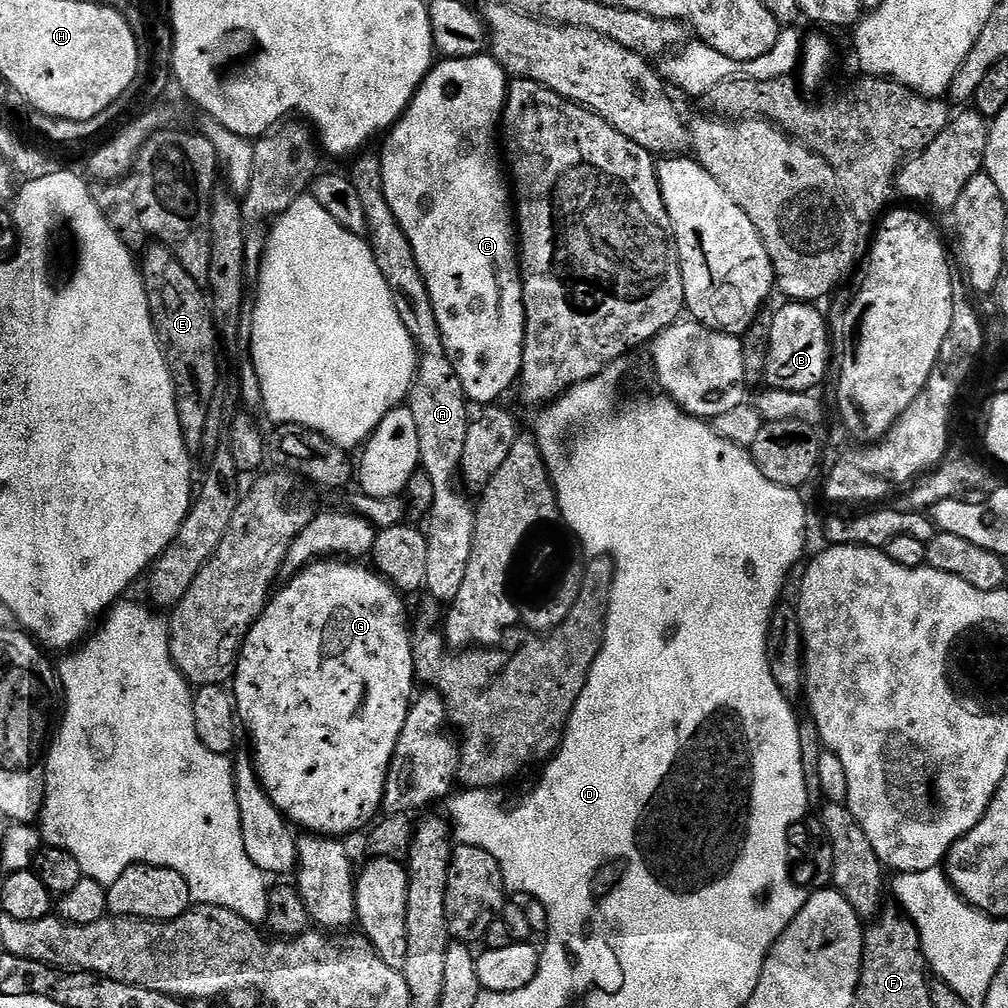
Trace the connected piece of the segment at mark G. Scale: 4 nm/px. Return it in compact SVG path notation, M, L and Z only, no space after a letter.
M325 558L308 565L287 581L288 585L277 591L269 599L260 619L256 621L250 634L244 639L240 648L240 657L236 663L234 677L234 699L239 723L248 731L252 739L251 759L255 763L256 774L260 779L265 794L270 802L287 817L297 829L317 836L344 838L359 826L360 820L365 826L371 825L381 815L384 802L384 787L390 770L390 762L394 758L394 746L398 746L398 734L402 734L402 726L406 726L408 709L414 699L412 684L416 680L416 667L412 657L413 633L408 632L408 612L404 609L405 597L396 591L379 572L371 567L363 568L360 562L345 562L340 558Z

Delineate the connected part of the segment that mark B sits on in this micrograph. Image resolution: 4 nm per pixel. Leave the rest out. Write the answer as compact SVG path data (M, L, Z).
M784 302L772 316L770 352L764 384L791 392L812 392L828 372L828 324L819 307L808 302Z

